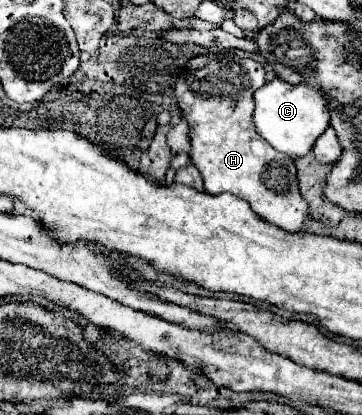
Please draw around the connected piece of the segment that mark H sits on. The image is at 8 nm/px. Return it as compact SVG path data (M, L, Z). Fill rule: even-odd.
M203 54L191 58L187 70L179 76L175 84L175 96L179 100L183 116L191 126L189 156L193 164L201 170L207 194L229 192L237 198L247 200L249 206L261 218L267 218L275 226L287 232L301 232L303 226L311 220L311 216L309 216L309 204L307 200L303 200L299 192L295 162L287 154L277 152L271 144L267 144L253 126L253 108L255 108L253 92L263 84L265 84L265 68L253 58L239 58L229 54Z

